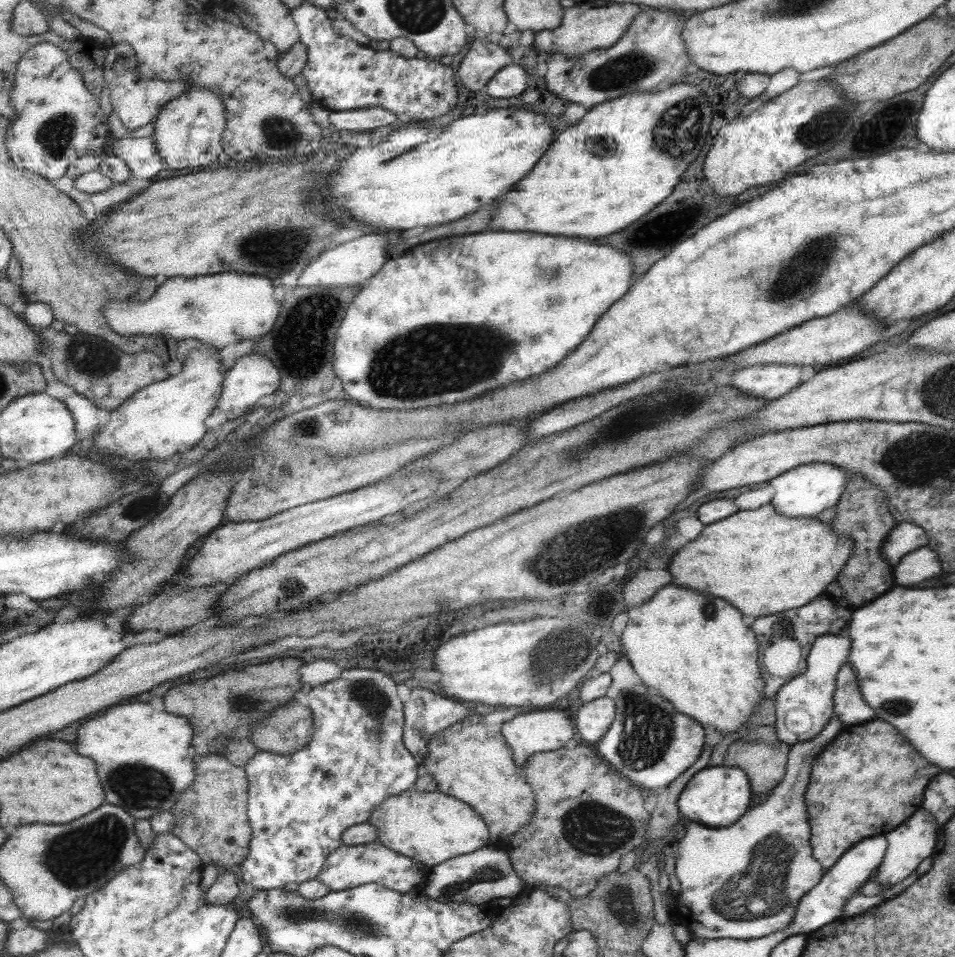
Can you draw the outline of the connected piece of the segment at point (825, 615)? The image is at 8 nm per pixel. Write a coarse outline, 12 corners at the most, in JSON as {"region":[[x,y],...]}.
{"region":[[819,595],[756,618],[765,698],[806,670],[818,636],[844,633],[851,609]]}

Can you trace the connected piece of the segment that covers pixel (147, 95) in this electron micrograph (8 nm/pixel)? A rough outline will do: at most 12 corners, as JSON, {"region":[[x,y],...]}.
{"region":[[131,45],[104,64],[109,98],[129,132],[153,122],[191,85],[137,76]]}

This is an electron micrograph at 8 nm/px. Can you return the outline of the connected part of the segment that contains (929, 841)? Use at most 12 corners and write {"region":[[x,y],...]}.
{"region":[[919,809],[885,833],[875,882],[887,889],[933,856],[939,826]]}

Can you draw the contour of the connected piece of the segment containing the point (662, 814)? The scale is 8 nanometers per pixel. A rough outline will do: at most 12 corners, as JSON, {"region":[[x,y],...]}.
{"region":[[710,746],[690,769],[658,792],[648,840],[668,840],[679,818],[678,797],[707,768]]}

